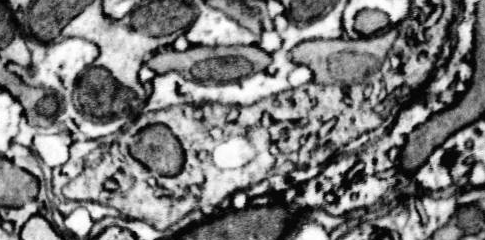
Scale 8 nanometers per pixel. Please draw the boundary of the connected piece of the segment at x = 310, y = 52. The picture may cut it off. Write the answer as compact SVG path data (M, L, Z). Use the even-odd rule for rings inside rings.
M311 39L295 45L291 49L291 59L297 65L307 65L313 71L313 81L329 85L333 83L333 77L329 75L329 63L327 59L339 51L355 51L355 41L351 39Z

